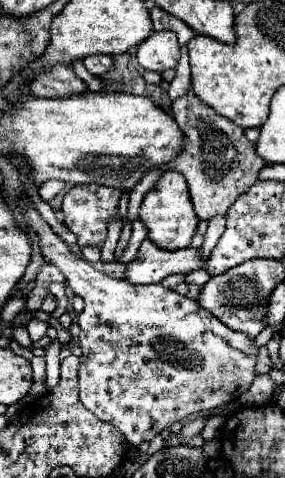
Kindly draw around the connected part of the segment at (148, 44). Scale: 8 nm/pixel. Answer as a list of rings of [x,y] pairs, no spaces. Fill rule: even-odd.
[[[153,32],[139,44],[137,60],[145,70],[163,72],[175,68],[179,62],[179,44],[175,32]]]

